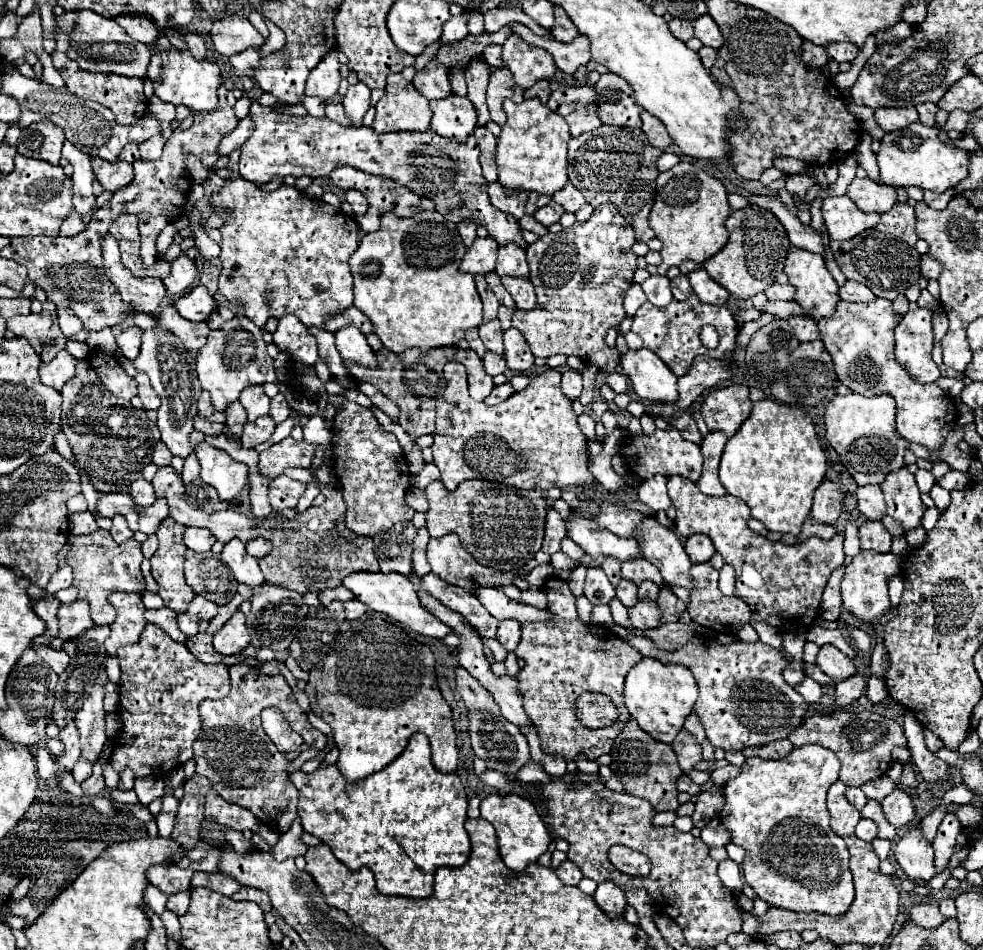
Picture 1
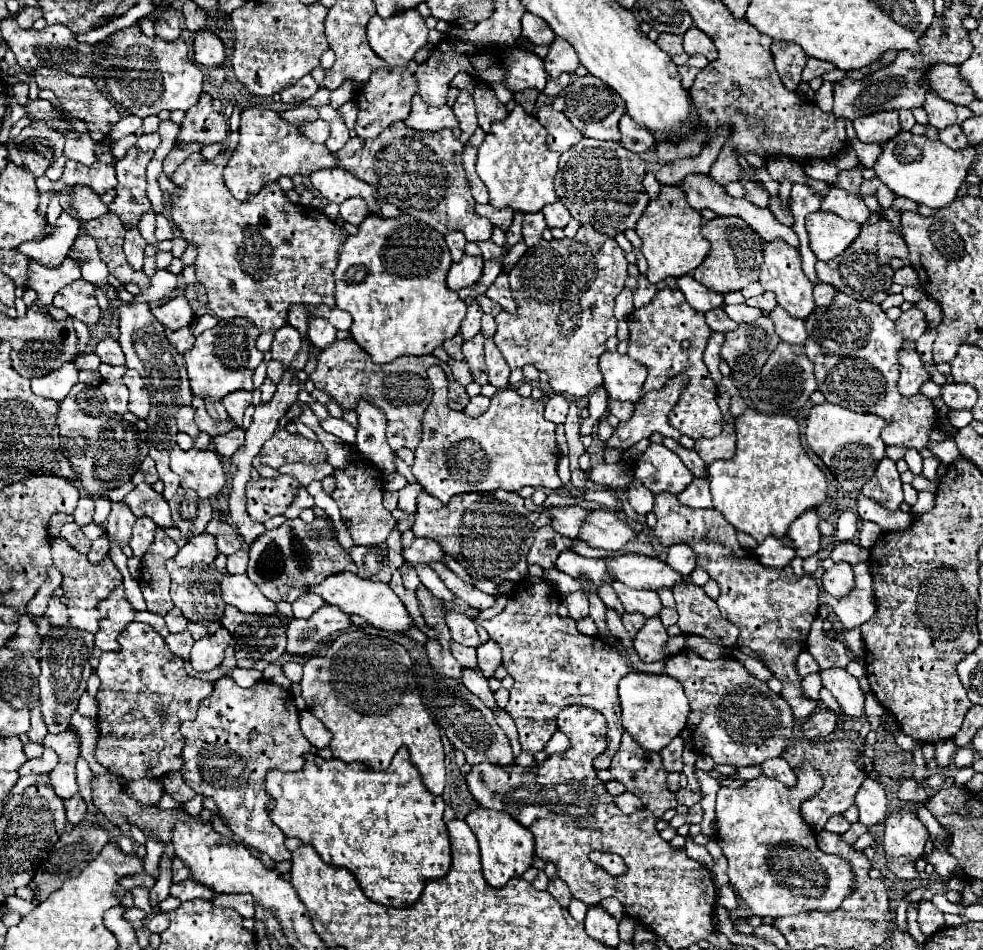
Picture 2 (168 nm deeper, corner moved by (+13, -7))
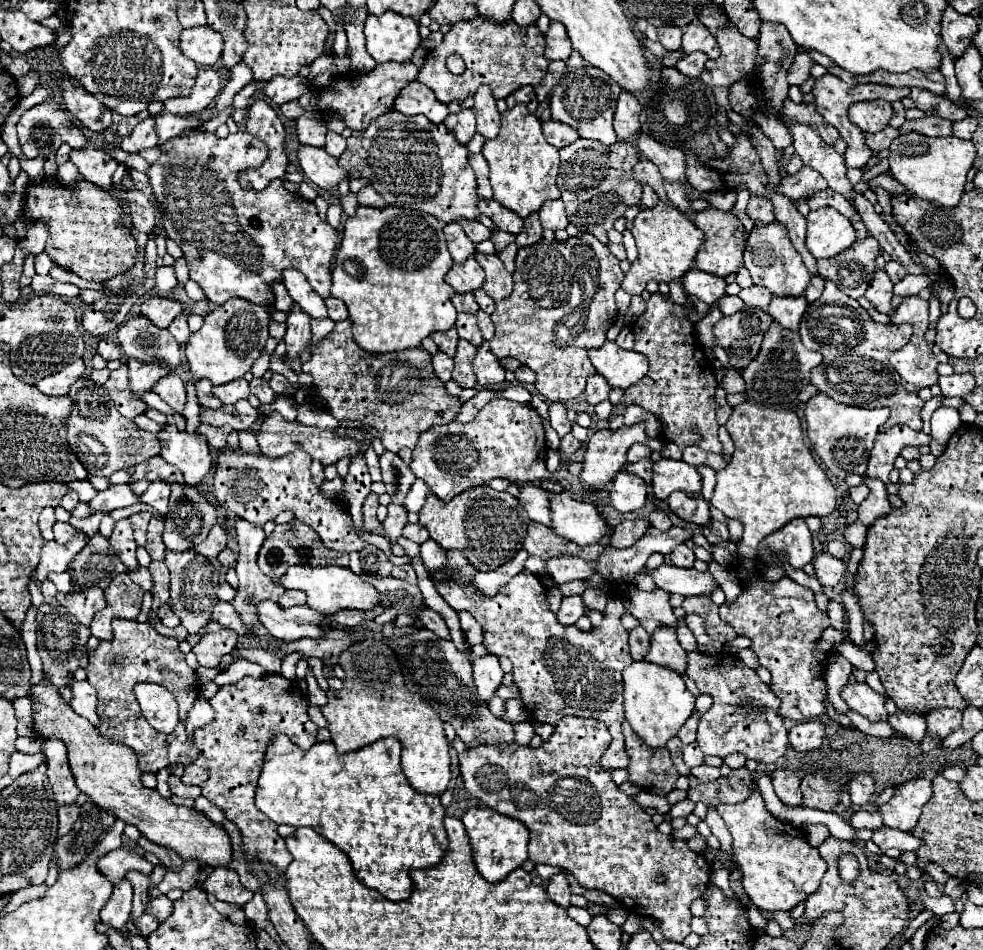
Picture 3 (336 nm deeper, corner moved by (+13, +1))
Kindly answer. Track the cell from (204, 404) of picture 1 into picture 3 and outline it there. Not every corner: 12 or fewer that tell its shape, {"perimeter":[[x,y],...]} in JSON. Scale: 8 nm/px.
{"perimeter":[[248,400],[218,410],[202,408],[200,418],[212,426],[248,430],[258,408]]}

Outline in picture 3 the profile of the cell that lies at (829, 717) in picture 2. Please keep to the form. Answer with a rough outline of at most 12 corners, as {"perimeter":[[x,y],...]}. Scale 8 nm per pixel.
{"perimeter":[[820,720],[794,724],[790,748],[812,752],[822,746],[824,724]]}

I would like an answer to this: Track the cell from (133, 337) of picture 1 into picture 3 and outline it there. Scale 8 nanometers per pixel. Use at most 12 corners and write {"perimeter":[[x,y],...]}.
{"perimeter":[[104,338],[98,354],[104,360],[120,360],[120,344]]}

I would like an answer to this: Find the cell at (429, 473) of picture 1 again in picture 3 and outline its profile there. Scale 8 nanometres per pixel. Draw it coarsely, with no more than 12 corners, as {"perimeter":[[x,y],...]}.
{"perimeter":[[388,504],[384,530],[392,542],[402,536],[406,508]]}

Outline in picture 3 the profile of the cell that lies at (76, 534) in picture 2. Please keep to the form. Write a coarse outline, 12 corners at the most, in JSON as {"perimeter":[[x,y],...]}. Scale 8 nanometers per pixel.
{"perimeter":[[64,522],[54,524],[54,540],[66,544],[76,534],[76,528]]}

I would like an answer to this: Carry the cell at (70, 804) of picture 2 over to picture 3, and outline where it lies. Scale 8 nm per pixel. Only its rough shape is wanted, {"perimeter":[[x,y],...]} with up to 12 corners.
{"perimeter":[[78,806],[58,808],[58,836],[72,830]]}

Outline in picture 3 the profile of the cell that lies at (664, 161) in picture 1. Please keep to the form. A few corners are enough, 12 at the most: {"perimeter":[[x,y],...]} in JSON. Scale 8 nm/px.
{"perimeter":[[650,186],[642,188],[640,206],[654,208],[658,194]]}

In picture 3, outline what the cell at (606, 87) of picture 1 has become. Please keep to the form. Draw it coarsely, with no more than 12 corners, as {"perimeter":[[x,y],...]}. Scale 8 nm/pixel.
{"perimeter":[[600,68],[568,70],[552,120],[610,146],[622,88]]}

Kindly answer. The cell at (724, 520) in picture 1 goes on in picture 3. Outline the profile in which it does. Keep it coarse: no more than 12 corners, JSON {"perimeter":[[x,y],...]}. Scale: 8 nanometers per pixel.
{"perimeter":[[752,574],[720,618],[752,640],[784,720],[824,716],[830,620]]}

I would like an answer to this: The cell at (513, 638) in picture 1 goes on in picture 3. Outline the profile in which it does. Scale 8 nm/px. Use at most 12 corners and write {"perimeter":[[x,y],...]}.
{"perimeter":[[494,654],[474,656],[474,686],[490,702],[502,684],[502,668]]}

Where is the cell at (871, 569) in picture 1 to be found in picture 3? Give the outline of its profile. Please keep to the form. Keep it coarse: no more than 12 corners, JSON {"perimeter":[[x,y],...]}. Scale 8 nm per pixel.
{"perimeter":[[828,552],[812,560],[822,586],[836,586],[846,564]]}

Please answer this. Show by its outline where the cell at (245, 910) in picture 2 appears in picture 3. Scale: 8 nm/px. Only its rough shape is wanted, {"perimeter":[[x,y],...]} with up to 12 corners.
{"perimeter":[[216,866],[202,888],[218,900],[244,906],[254,896],[238,874]]}

